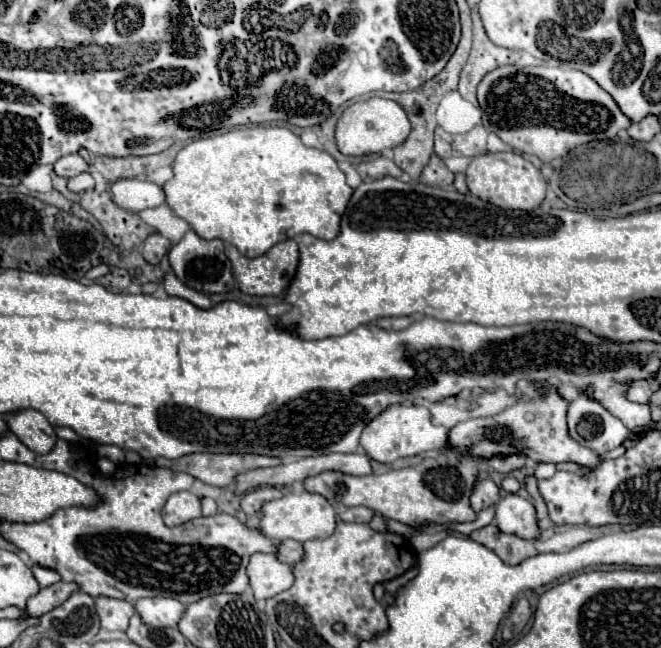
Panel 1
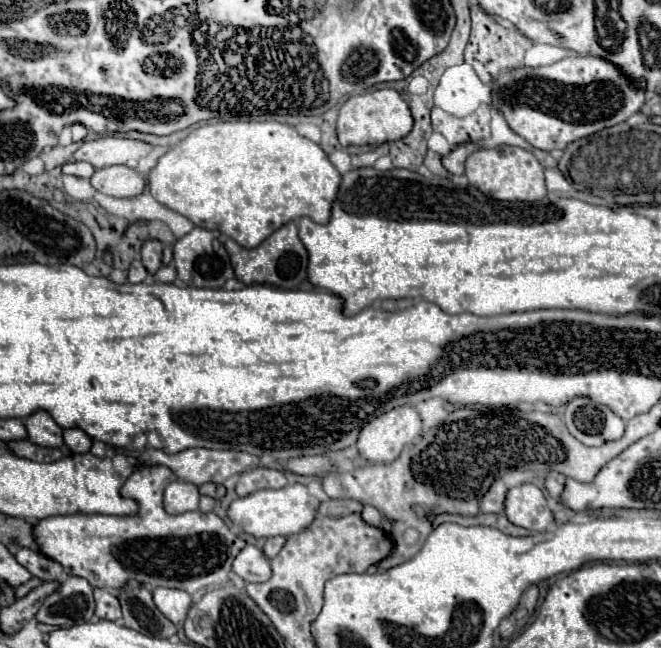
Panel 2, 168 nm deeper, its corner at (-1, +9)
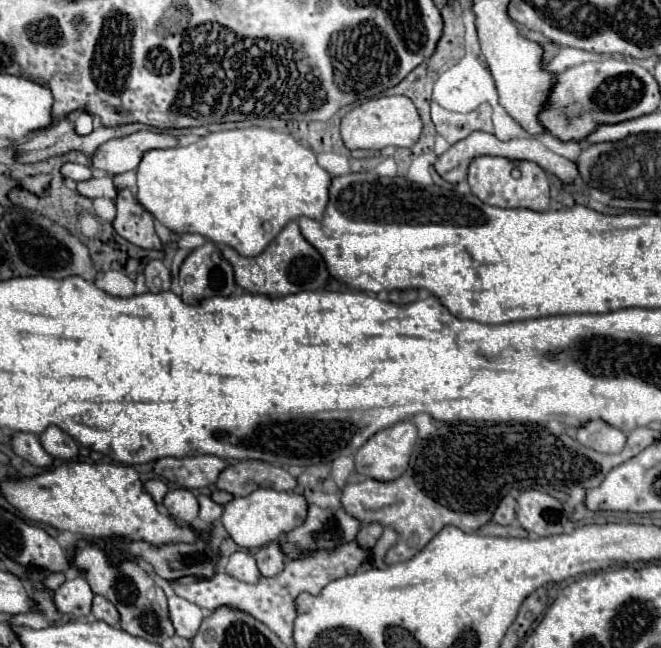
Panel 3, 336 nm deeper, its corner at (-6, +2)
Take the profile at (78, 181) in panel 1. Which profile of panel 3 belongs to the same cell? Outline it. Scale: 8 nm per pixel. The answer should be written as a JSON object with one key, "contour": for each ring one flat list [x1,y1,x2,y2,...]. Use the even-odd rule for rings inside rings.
{"contour":[[67,162,67,164,61,168,61,174,63,174,65,178,73,178,75,182,85,182,85,180,91,180,91,178,93,178,91,168,81,166,81,164,75,164,75,162]]}

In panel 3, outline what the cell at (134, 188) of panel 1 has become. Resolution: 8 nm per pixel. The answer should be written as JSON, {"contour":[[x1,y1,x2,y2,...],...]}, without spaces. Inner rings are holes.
{"contour":[[113,176,91,178,87,182,79,182,77,188,87,198,109,198,109,200,113,200,119,194,119,190,117,190,117,186,113,182]]}

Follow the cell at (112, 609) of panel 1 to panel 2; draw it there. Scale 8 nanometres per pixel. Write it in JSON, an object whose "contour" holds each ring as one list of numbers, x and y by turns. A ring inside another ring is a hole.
{"contour":[[94,589,94,599,96,599,96,617,108,619,108,621,118,621,122,617,120,603,112,591]]}

